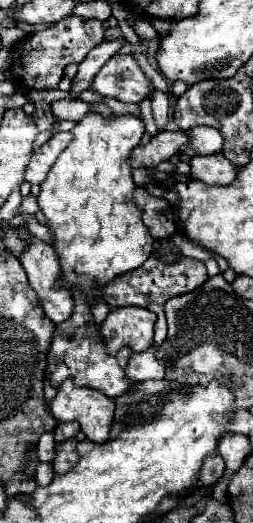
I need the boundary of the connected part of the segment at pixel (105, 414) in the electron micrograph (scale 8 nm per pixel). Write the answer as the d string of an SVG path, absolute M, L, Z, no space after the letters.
M66 380L48 410L58 422L78 422L90 442L104 444L110 438L114 408L112 398L92 388L78 388L72 380Z

